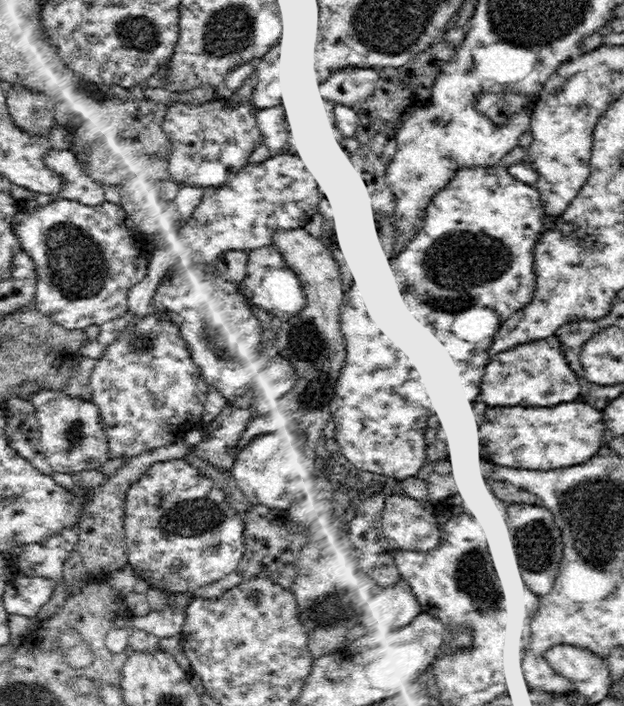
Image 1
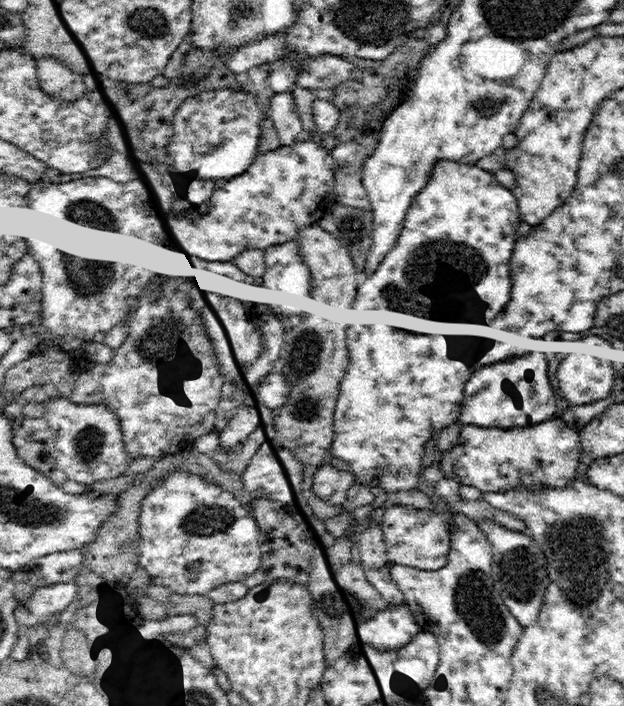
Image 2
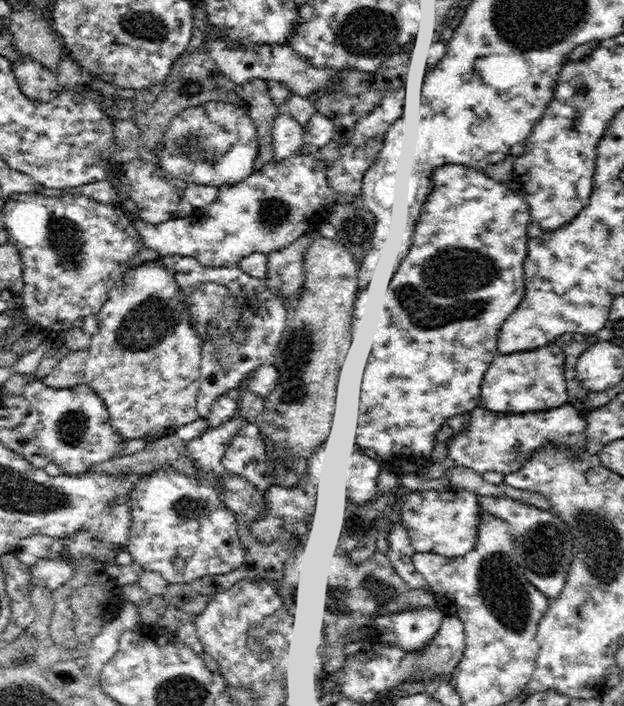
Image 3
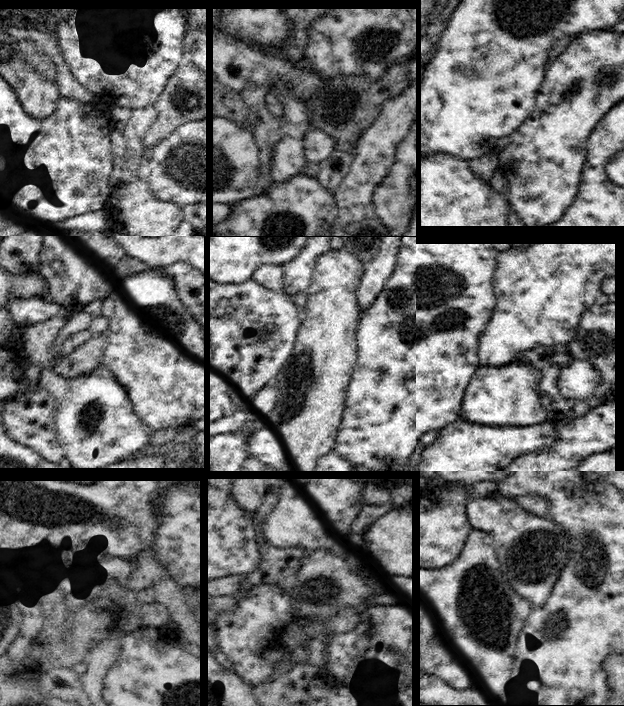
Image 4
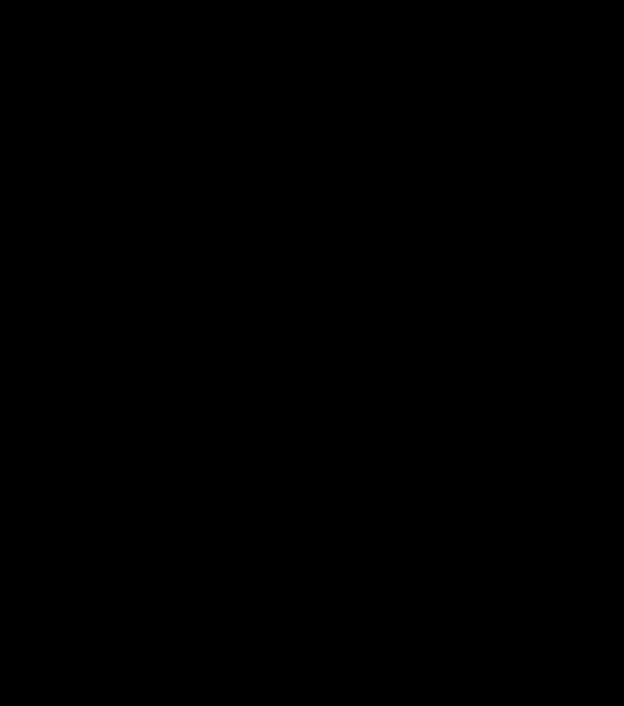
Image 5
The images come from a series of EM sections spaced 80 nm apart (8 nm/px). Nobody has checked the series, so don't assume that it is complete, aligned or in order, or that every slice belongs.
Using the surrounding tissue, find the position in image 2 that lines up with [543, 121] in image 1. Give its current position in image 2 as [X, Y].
[532, 120]

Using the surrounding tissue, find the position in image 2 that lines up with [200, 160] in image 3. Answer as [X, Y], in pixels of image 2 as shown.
[198, 154]

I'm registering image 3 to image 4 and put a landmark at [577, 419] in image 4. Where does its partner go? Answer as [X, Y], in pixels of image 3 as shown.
[598, 404]

